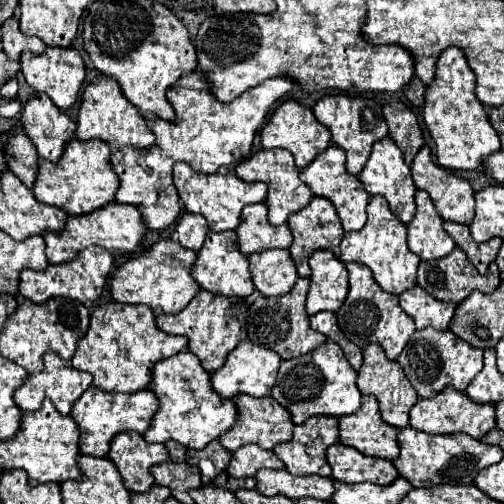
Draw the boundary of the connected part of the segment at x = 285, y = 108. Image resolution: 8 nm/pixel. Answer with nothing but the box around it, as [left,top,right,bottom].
[261,99,331,169]

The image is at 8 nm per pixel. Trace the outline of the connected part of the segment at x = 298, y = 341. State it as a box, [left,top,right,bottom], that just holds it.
[247,279,325,359]

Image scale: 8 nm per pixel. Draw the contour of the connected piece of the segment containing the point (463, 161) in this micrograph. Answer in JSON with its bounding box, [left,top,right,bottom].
[423,47,499,169]

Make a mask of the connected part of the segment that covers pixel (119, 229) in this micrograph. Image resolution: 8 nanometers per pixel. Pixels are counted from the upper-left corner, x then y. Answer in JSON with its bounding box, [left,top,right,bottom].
[43,203,145,263]

